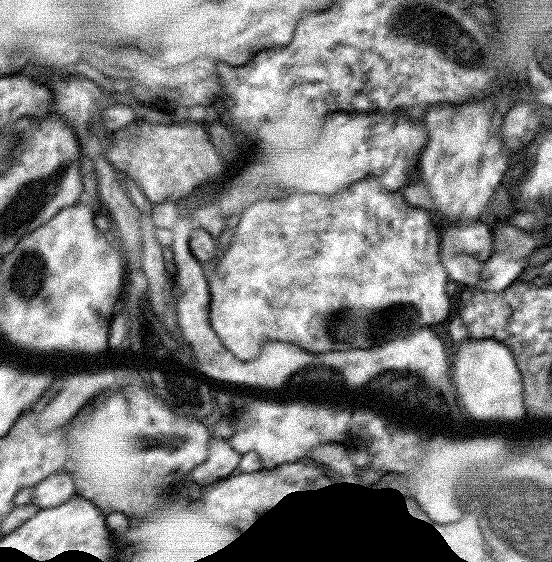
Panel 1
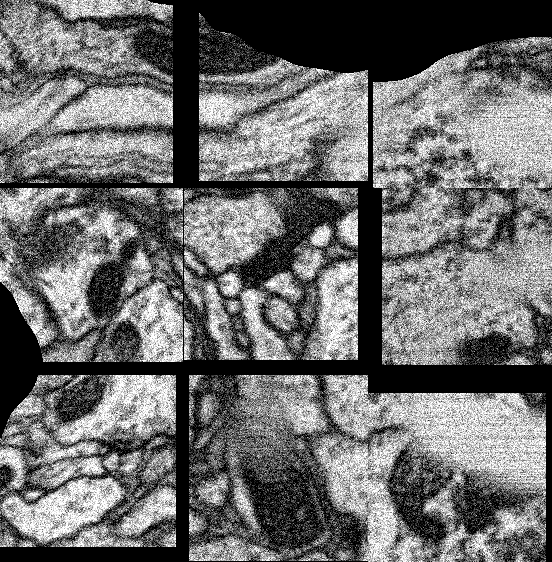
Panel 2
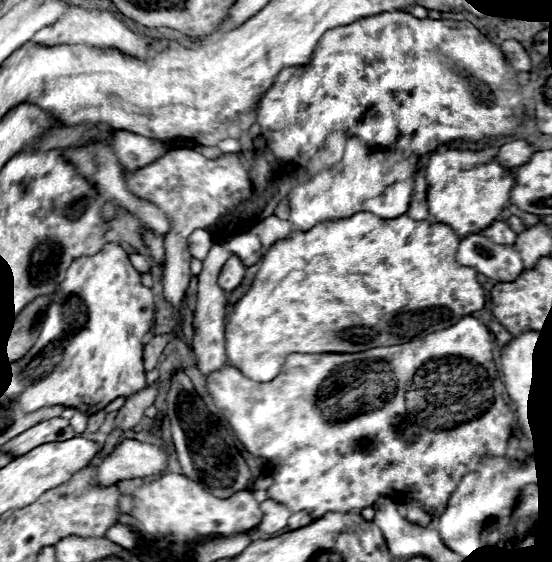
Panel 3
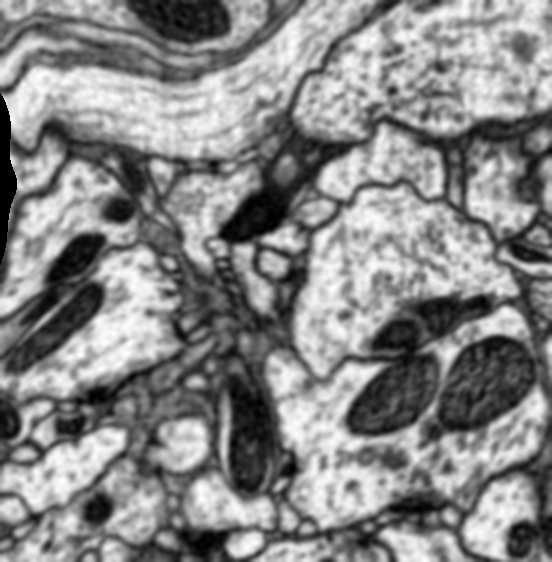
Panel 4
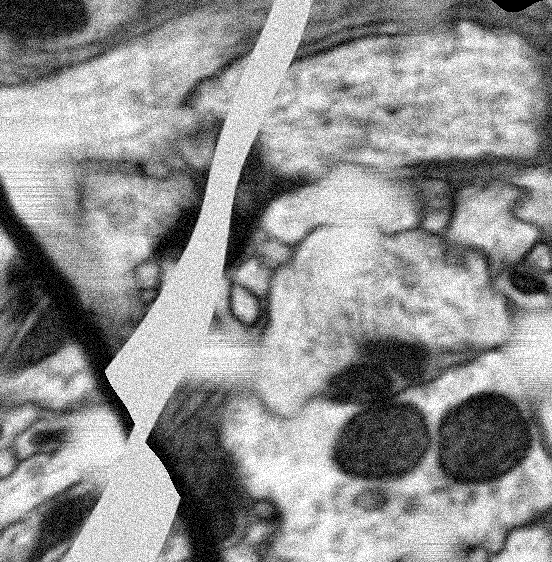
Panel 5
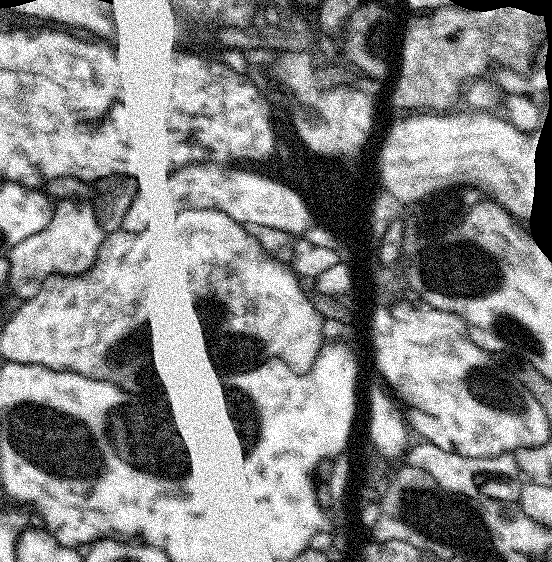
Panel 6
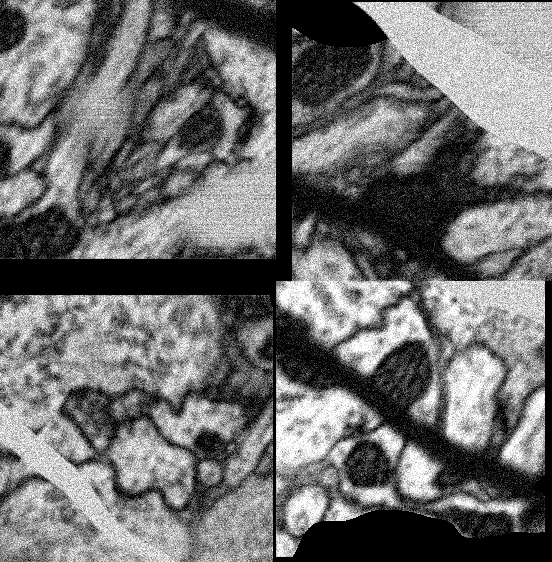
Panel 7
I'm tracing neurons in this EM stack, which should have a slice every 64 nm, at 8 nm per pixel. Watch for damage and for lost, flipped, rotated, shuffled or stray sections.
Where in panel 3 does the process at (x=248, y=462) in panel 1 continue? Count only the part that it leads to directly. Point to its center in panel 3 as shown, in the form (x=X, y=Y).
(x=299, y=520)

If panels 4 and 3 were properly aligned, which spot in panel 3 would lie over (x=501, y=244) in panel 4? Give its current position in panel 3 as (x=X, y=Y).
(x=465, y=242)

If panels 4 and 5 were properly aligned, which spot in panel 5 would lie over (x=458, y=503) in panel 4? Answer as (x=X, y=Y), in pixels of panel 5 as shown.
(x=483, y=549)

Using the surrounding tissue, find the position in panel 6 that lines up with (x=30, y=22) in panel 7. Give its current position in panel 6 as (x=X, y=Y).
(x=461, y=380)

